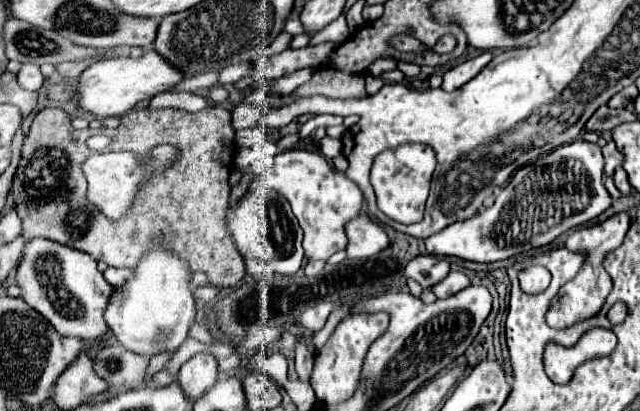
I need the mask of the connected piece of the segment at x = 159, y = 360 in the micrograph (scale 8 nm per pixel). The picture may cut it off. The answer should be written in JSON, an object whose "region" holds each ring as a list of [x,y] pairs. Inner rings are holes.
{"region":[[[164,352],[152,358],[148,368],[148,376],[152,377],[155,373],[161,371],[173,354],[172,352]]]}

